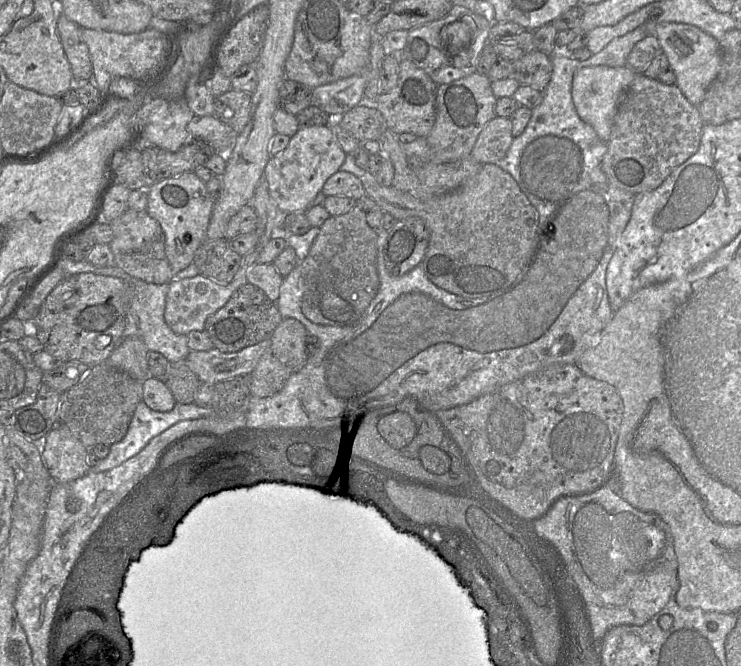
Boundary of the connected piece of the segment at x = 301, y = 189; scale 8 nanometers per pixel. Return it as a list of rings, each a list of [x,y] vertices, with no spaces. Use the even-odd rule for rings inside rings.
[[[329,126],[299,128],[286,149],[271,156],[264,169],[269,194],[279,210],[284,214],[306,212],[327,179],[340,170],[345,157]]]

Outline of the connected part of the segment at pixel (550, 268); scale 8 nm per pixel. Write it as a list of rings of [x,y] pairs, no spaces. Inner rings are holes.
[[[639,26],[627,34],[614,38],[600,52],[592,54],[585,61],[580,61],[569,55],[565,48],[558,48],[551,55],[552,74],[550,81],[542,92],[541,103],[532,109],[531,118],[524,132],[515,137],[499,167],[506,171],[517,182],[521,191],[535,207],[539,215],[538,230],[540,244],[530,269],[522,280],[511,290],[492,297],[469,299],[450,293],[434,285],[419,265],[408,273],[393,277],[387,271],[383,258],[378,252],[378,274],[380,286],[377,295],[366,309],[364,316],[356,323],[345,326],[318,324],[305,319],[304,327],[308,334],[318,339],[317,350],[308,356],[305,364],[286,381],[285,385],[276,393],[267,397],[251,397],[247,401],[246,426],[248,427],[330,427],[350,424],[375,413],[384,407],[395,405],[406,398],[416,399],[420,405],[430,411],[437,412],[461,406],[500,387],[540,372],[553,365],[575,365],[578,358],[598,340],[599,333],[611,321],[614,311],[609,303],[606,286],[606,270],[610,259],[617,249],[618,241],[631,217],[635,195],[629,191],[613,186],[602,169],[602,158],[607,152],[607,143],[601,141],[593,127],[585,123],[578,115],[573,103],[571,88],[574,73],[588,66],[605,65],[622,67],[626,65],[627,57],[635,44],[648,35],[647,26]]]

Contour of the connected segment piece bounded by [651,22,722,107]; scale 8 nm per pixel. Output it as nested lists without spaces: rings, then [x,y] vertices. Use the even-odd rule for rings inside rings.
[[[654,22],[651,26],[652,33],[657,37],[676,75],[676,86],[686,99],[697,107],[721,69],[722,55],[719,41],[694,25]]]

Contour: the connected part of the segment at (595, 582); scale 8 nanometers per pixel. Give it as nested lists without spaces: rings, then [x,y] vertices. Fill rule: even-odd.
[[[604,484],[586,494],[561,497],[534,524],[538,533],[549,539],[563,556],[584,600],[596,642],[612,627],[647,623],[667,605],[676,581],[678,561],[669,526],[657,514],[634,507]]]

